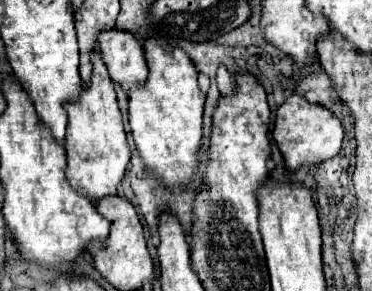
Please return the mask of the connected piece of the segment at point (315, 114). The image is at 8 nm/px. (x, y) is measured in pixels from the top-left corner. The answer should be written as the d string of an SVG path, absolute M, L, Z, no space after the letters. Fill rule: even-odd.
M293 94L277 108L273 138L283 152L289 170L295 170L301 164L315 164L337 156L343 142L343 126L341 120L325 106L311 104L305 96Z

